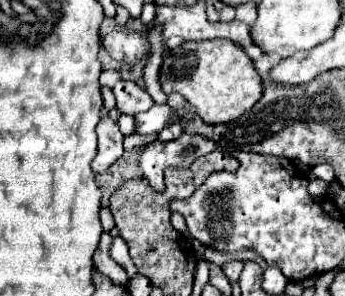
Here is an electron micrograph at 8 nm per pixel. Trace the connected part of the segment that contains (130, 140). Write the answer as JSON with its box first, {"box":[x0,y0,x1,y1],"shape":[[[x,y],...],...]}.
{"box":[123,133,158,151],"shape":[[[158,133],[144,135],[144,136],[139,135],[139,134],[125,136],[124,140],[123,140],[123,147],[126,151],[133,150],[135,148],[139,148],[139,146],[156,141],[157,135],[158,135]]]}

